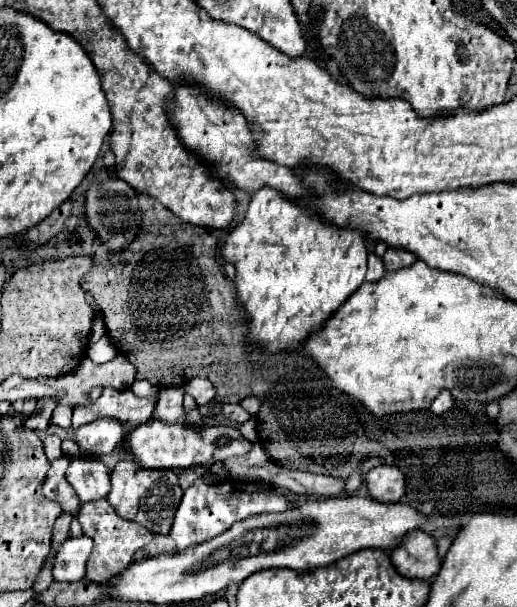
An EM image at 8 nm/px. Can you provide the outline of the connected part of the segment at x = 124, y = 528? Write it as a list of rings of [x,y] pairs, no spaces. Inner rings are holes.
[[[106,499],[82,503],[76,519],[80,521],[84,535],[88,535],[94,541],[92,553],[90,553],[88,563],[86,563],[86,577],[92,583],[102,583],[110,575],[116,575],[116,573],[124,571],[130,565],[132,555],[152,541],[152,533],[144,525],[140,525],[136,521],[120,519]]]

